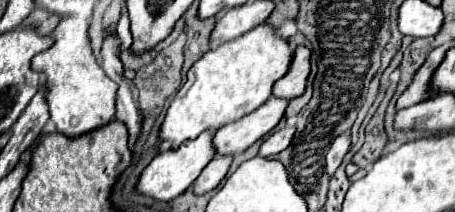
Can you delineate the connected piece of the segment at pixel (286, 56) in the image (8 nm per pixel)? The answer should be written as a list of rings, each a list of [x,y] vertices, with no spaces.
[[[262,23],[216,49],[204,53],[188,71],[188,81],[176,93],[166,119],[162,123],[160,137],[166,147],[176,149],[188,139],[196,139],[206,129],[220,129],[232,123],[256,107],[266,103],[272,95],[274,83],[288,73],[294,49],[286,39],[276,35],[276,29]]]

